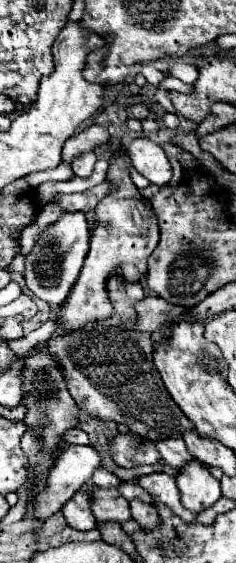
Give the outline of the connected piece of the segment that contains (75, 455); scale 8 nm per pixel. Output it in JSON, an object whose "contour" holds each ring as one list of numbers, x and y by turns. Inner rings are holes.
{"contour":[[67,446,65,450,61,450,57,460,53,462,53,468,49,470,45,490,37,496,37,500,33,504,33,518,37,518,39,522,45,522,49,516,59,512,65,506,65,502,77,490,81,490,85,482,91,480,91,476,97,468,101,468,101,456,93,446]]}

